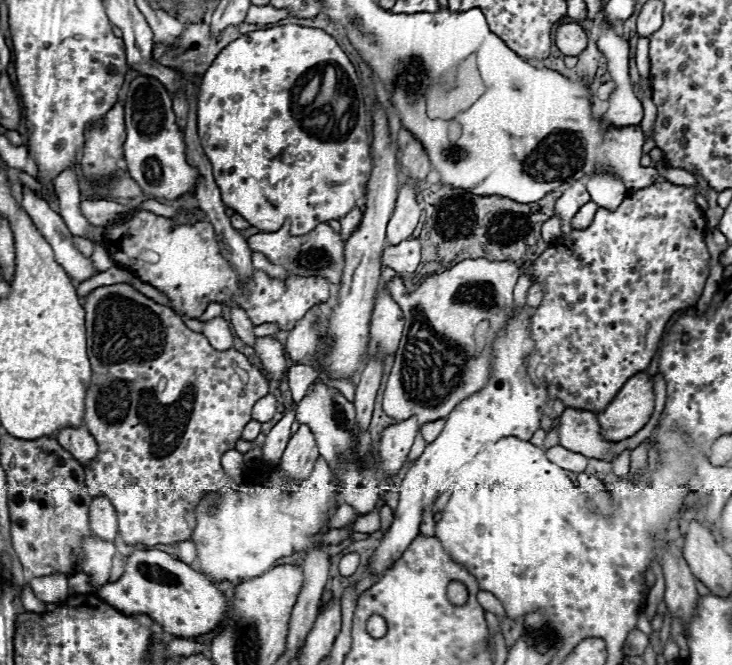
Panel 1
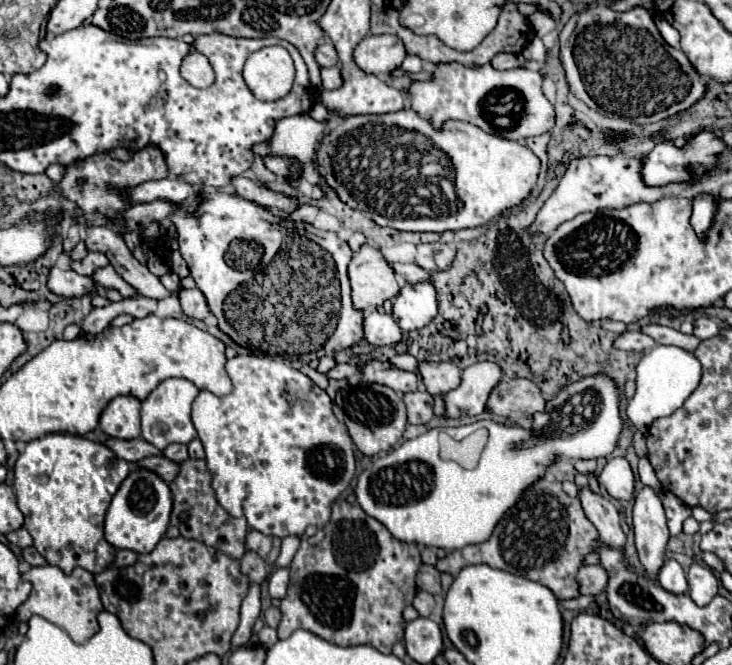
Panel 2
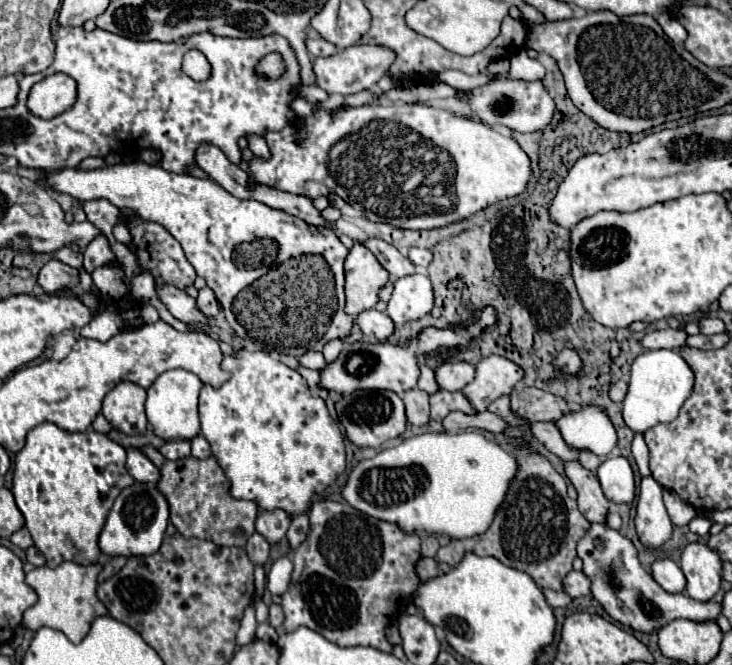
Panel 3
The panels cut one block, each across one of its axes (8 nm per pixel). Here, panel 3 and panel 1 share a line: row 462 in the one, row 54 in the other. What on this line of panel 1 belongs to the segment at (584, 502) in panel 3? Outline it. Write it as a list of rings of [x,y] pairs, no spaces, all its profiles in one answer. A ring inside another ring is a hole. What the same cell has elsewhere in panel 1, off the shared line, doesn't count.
[[[576,22],[562,24],[556,30],[556,46],[566,56],[580,56],[588,46],[588,36]]]

